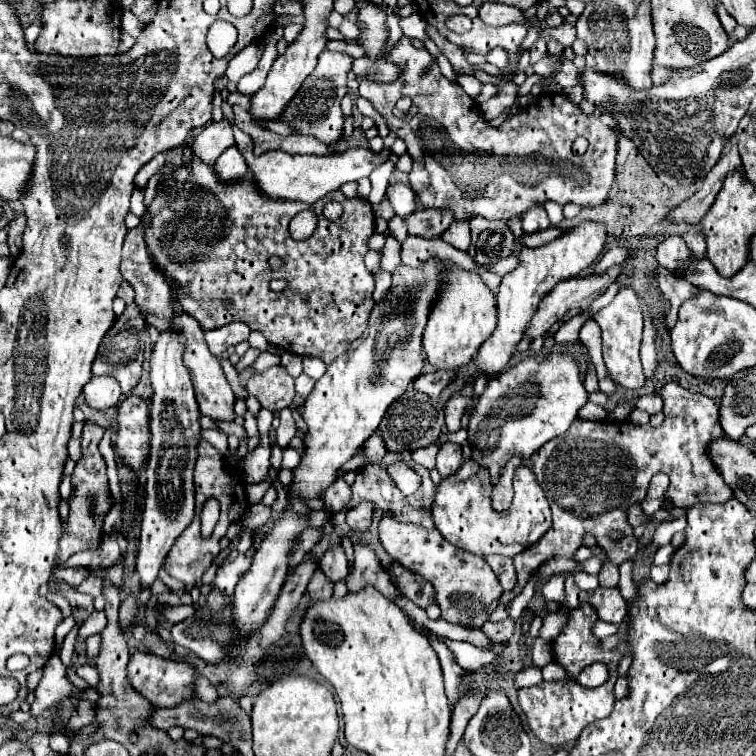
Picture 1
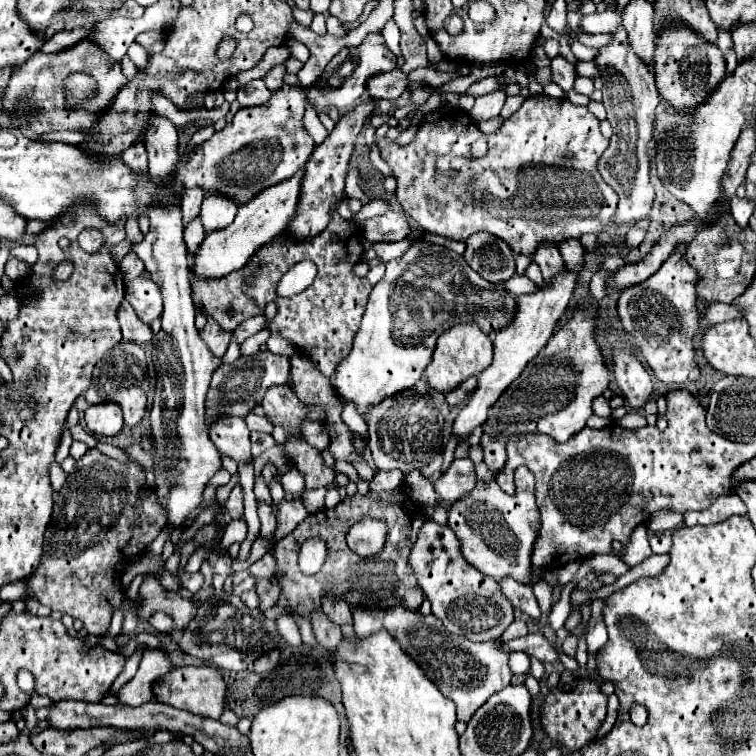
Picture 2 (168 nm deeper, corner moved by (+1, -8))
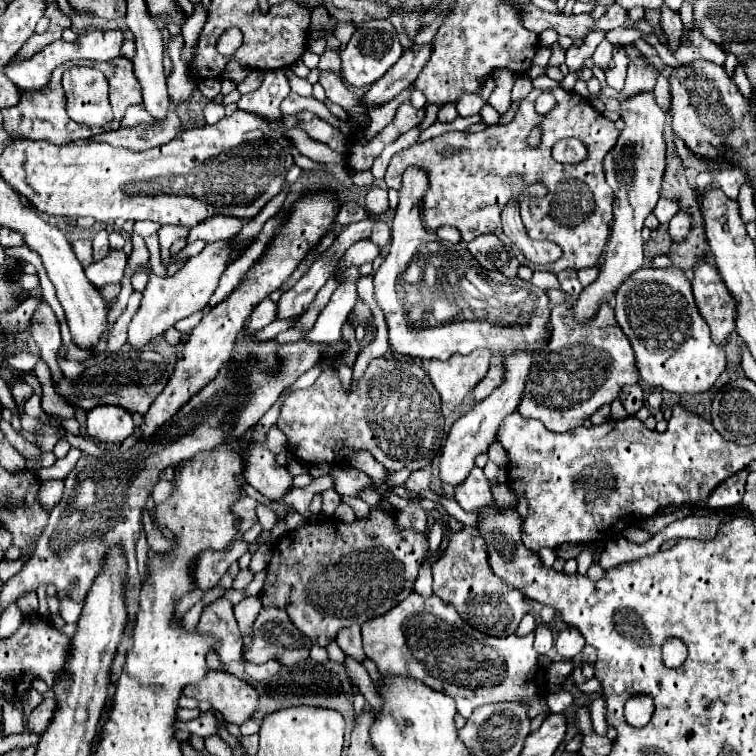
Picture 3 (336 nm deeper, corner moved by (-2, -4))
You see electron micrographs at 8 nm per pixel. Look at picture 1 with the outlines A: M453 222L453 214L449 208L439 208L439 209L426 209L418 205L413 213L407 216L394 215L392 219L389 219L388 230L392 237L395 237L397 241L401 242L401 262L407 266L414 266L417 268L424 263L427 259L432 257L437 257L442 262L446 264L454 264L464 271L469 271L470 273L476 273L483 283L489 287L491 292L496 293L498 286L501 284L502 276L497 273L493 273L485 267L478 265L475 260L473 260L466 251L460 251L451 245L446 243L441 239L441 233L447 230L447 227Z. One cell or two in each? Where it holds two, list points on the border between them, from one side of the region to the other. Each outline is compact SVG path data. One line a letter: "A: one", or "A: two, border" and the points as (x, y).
A: two, border (439, 236), (424, 238), (414, 233), (408, 235), (401, 242)

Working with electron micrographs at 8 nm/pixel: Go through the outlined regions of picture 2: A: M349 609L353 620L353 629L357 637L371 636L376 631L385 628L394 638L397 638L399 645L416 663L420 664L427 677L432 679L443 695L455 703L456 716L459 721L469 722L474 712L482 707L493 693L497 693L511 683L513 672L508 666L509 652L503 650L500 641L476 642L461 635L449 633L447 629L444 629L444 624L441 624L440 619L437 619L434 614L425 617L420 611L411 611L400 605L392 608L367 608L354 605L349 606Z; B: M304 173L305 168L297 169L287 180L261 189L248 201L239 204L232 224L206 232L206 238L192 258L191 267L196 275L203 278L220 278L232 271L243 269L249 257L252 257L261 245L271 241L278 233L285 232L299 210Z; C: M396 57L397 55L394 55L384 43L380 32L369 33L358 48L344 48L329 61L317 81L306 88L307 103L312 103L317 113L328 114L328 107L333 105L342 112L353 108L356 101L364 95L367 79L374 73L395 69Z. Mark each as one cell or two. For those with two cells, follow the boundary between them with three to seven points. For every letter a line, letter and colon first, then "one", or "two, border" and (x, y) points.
A: one
B: one
C: one

